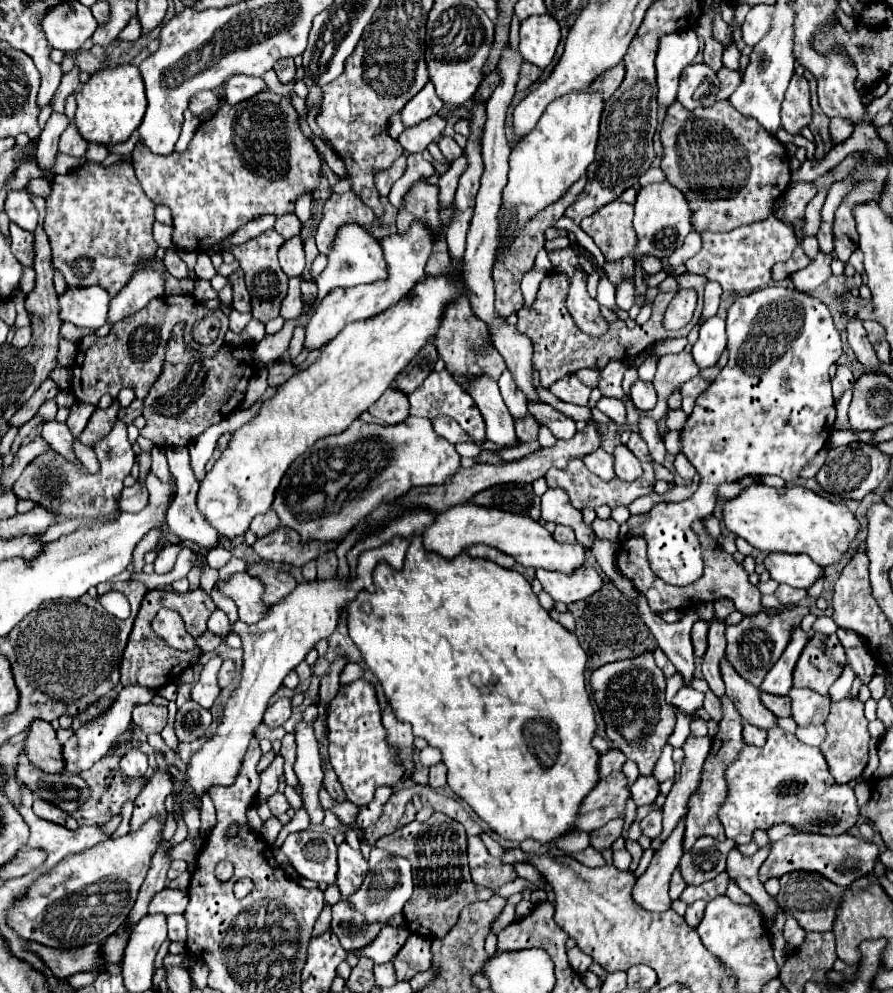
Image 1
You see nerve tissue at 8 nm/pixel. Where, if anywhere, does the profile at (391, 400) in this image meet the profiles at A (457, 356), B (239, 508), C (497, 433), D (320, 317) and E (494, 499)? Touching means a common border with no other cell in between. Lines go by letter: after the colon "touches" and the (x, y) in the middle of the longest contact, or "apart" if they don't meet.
A: apart
B: touches (379, 397)
C: apart
D: apart
E: apart

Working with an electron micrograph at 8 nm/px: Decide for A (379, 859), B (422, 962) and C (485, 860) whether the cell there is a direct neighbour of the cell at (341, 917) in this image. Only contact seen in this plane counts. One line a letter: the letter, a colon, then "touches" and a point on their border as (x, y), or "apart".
A: touches (362, 914)
B: apart
C: apart

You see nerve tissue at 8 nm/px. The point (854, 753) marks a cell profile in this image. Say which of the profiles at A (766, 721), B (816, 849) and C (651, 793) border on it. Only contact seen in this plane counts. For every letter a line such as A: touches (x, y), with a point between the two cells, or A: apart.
A: apart
B: apart
C: apart

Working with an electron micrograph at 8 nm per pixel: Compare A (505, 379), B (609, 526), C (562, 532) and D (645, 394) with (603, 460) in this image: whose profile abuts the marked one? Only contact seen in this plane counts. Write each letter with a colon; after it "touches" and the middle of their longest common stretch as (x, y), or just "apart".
A: apart
B: apart
C: apart
D: apart

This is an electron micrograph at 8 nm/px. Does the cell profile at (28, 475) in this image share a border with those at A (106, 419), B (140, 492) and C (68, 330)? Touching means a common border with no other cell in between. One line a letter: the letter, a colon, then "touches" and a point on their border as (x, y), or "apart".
A: touches (105, 436)
B: touches (118, 496)
C: apart

